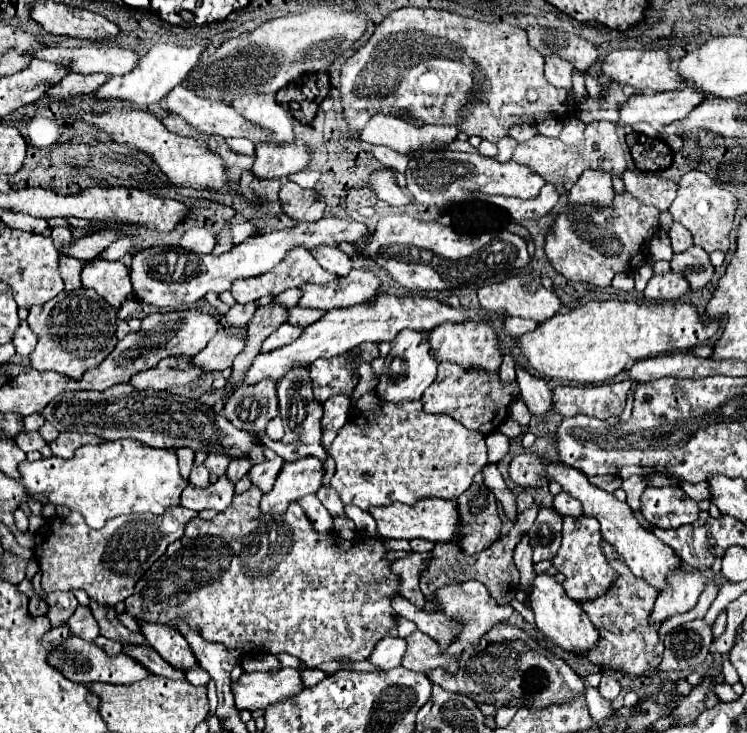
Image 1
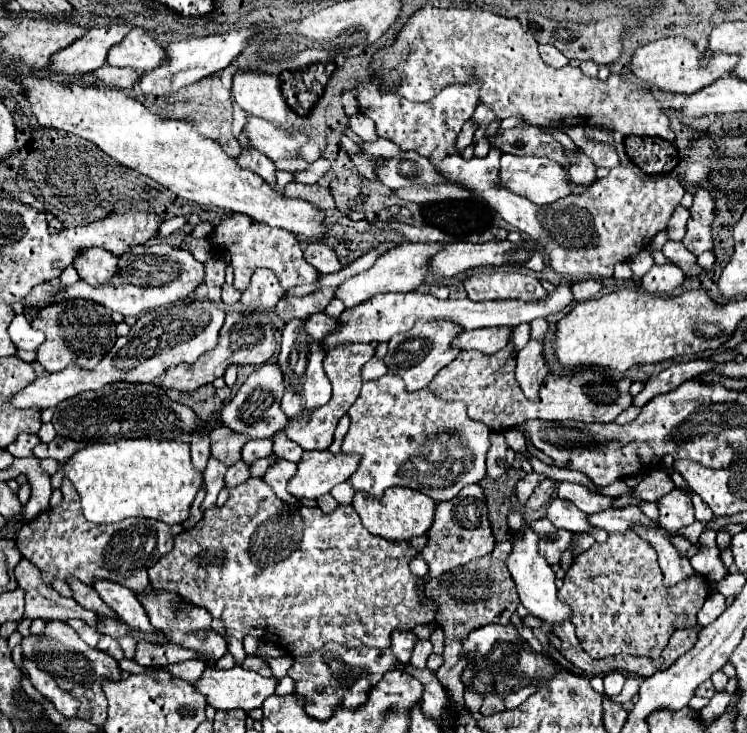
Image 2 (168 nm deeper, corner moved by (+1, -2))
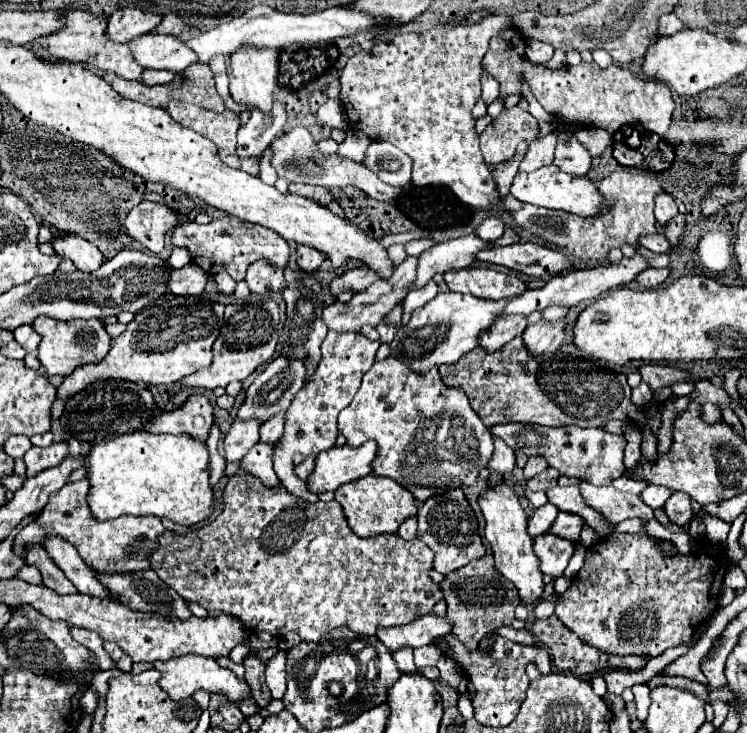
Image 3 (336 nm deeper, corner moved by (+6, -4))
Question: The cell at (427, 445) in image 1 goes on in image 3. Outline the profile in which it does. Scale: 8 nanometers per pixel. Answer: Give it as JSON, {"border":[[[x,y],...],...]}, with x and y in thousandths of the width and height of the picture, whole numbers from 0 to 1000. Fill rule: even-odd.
{"border":[[[526,486],[515,488],[513,494],[502,494],[497,505],[489,508],[473,548],[454,565],[454,589],[465,598],[467,608],[483,608],[489,600],[505,600],[507,617],[505,628],[499,630],[499,647],[531,655],[561,685],[606,666],[631,663],[660,619],[660,595],[644,570],[633,562],[620,532],[593,524],[585,502],[572,508],[553,508],[545,497]],[[601,568],[604,587],[596,600],[596,570]]]}

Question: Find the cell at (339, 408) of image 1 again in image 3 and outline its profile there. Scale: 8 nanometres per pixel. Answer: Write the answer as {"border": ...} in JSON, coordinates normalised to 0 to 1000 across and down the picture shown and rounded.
{"border":[[[440,453],[435,467],[430,469],[430,494],[419,513],[408,521],[408,527],[395,538],[387,559],[384,559],[384,578],[382,592],[371,606],[368,614],[368,644],[376,660],[392,671],[395,677],[403,677],[406,682],[424,685],[424,674],[414,671],[411,658],[406,658],[394,644],[392,619],[403,617],[406,622],[427,619],[432,614],[440,614],[448,608],[448,600],[454,595],[451,587],[451,568],[459,557],[465,557],[483,524],[483,513],[499,499],[502,483],[505,483],[507,467],[491,464],[483,453]]]}

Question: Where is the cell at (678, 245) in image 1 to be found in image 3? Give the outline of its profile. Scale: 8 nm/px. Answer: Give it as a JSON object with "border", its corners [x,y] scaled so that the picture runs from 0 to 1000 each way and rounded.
{"border":[[[890,262],[880,265],[877,267],[877,297],[880,297],[880,303],[888,308],[901,295],[906,295],[906,278],[904,278],[901,267],[898,265],[890,265]]]}

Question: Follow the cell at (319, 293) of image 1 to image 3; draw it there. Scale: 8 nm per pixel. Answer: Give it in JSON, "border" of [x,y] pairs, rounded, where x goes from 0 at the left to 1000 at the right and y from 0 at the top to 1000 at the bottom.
{"border":[[[633,319],[580,336],[577,341],[561,349],[558,387],[553,387],[553,393],[564,393],[585,371],[601,371],[601,368],[617,368],[617,366],[633,363],[639,355],[639,347],[649,338],[660,338],[660,333]]]}

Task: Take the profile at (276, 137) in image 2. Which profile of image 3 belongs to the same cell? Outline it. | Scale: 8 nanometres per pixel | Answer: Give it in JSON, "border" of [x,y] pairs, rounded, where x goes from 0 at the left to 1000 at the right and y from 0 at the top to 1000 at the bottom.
{"border":[[[403,172],[392,175],[390,180],[373,186],[371,191],[365,191],[363,207],[365,207],[363,224],[365,224],[368,235],[371,235],[371,240],[382,243],[387,248],[406,248],[406,251],[435,254],[435,256],[475,254],[475,256],[486,259],[489,265],[494,265],[497,270],[502,270],[507,276],[529,276],[529,270],[537,265],[537,256],[515,251],[513,246],[507,246],[507,240],[502,235],[497,235],[486,224],[478,224],[478,221],[465,218],[465,216],[456,216],[451,210],[443,210],[443,213],[427,210],[424,207],[424,194],[414,183],[414,177],[403,175]]]}

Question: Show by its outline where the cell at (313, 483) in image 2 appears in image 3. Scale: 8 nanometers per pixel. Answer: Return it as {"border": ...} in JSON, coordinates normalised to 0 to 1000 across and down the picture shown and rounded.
{"border":[[[494,600],[481,611],[448,608],[424,622],[424,638],[414,649],[414,668],[427,674],[451,668],[456,660],[481,655],[497,647],[499,625],[505,622],[505,603]]]}

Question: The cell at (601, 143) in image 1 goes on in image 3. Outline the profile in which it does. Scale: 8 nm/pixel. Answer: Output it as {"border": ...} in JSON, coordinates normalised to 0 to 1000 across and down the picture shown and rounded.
{"border":[[[695,145],[673,147],[673,153],[652,172],[649,180],[644,183],[644,205],[647,205],[647,213],[649,213],[649,218],[652,218],[655,224],[679,221],[679,218],[687,216],[689,199],[692,199],[697,191],[714,194],[714,191],[719,191],[719,183],[722,183],[719,164],[716,164],[705,150],[697,150]]]}

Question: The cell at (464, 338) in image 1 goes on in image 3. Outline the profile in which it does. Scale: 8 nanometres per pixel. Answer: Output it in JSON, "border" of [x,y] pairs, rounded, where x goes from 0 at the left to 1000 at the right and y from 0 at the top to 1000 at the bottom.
{"border":[[[676,431],[676,434],[671,434],[660,442],[657,453],[644,458],[641,472],[655,477],[655,480],[663,480],[673,469],[684,467],[689,458],[697,458],[705,445],[708,445],[708,439],[705,439],[703,431]]]}

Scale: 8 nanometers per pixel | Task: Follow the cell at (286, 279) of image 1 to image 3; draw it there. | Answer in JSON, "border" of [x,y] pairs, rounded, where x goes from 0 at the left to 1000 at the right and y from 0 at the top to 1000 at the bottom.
{"border":[[[312,295],[290,297],[280,306],[264,306],[264,303],[242,306],[242,311],[232,314],[229,330],[234,338],[250,338],[258,357],[269,363],[277,374],[290,374],[301,368],[317,385],[328,379],[333,362],[347,352],[357,352],[360,357],[376,366],[384,363],[384,352],[387,352],[387,333],[379,322],[371,322],[371,317],[360,311],[349,311],[344,306],[333,306]]]}

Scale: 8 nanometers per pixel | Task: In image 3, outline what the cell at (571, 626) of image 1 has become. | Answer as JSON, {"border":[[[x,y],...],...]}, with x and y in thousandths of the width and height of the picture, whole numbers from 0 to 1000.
{"border":[[[668,660],[641,674],[641,690],[652,709],[649,734],[663,759],[663,775],[689,797],[703,824],[719,824],[727,810],[727,783],[722,778],[719,759],[714,759],[714,734],[703,726],[705,704],[695,688],[695,677],[679,660]]]}

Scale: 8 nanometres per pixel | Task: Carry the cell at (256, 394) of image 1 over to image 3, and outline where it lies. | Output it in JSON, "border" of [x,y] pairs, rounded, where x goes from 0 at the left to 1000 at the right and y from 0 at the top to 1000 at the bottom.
{"border":[[[373,486],[368,488],[365,494],[360,494],[355,499],[355,505],[341,516],[341,521],[333,527],[331,532],[331,543],[325,548],[325,554],[320,557],[317,562],[317,570],[323,573],[360,573],[365,565],[371,562],[379,562],[387,557],[392,540],[406,529],[406,521],[408,521],[408,494],[406,491],[398,491],[398,488],[384,488],[384,486]]]}

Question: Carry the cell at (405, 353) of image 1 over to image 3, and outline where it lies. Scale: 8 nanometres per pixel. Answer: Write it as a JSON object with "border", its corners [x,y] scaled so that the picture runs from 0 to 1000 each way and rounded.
{"border":[[[585,401],[574,415],[556,423],[550,439],[531,450],[529,464],[523,467],[523,486],[542,491],[553,505],[569,508],[588,497],[606,497],[620,483],[641,472],[641,458],[657,450],[657,442],[676,423],[681,407],[673,409],[649,409],[631,401]]]}

